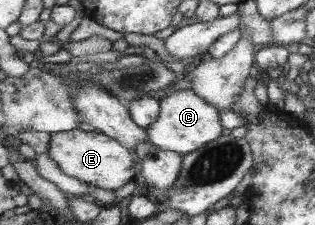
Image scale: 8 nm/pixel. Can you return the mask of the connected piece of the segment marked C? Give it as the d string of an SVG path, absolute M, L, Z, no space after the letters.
M180 89L160 98L160 118L149 128L148 140L165 150L178 152L183 156L195 152L209 142L216 141L223 134L219 109L207 102L195 89Z

